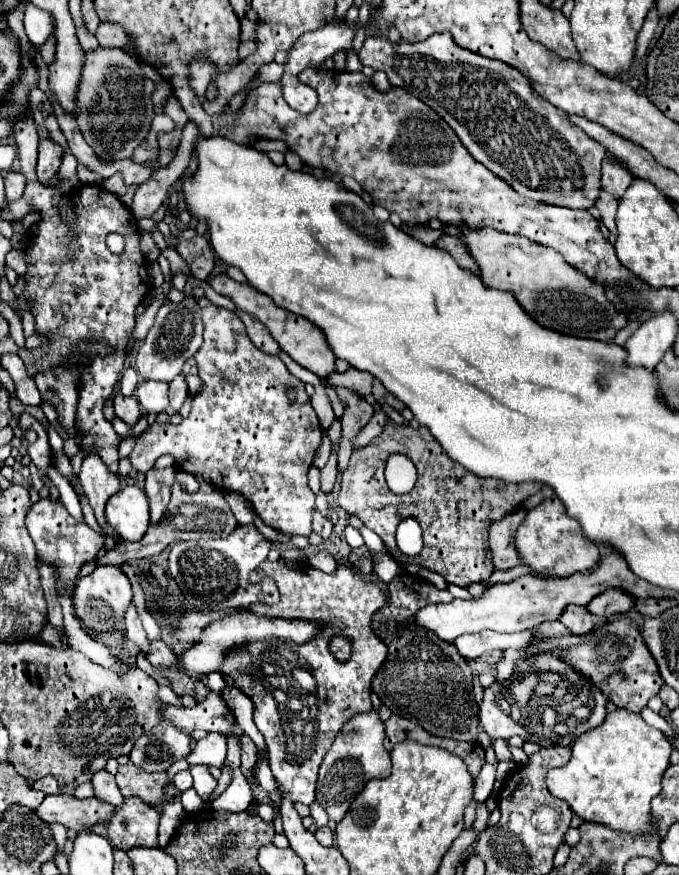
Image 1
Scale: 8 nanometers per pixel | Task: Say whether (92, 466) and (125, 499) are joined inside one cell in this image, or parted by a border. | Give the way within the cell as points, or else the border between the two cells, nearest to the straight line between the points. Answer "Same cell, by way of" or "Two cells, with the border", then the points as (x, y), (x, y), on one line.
Two cells, with the border (119, 537), (116, 530), (105, 519), (104, 512), (106, 502), (116, 492), (121, 490), (123, 484)

